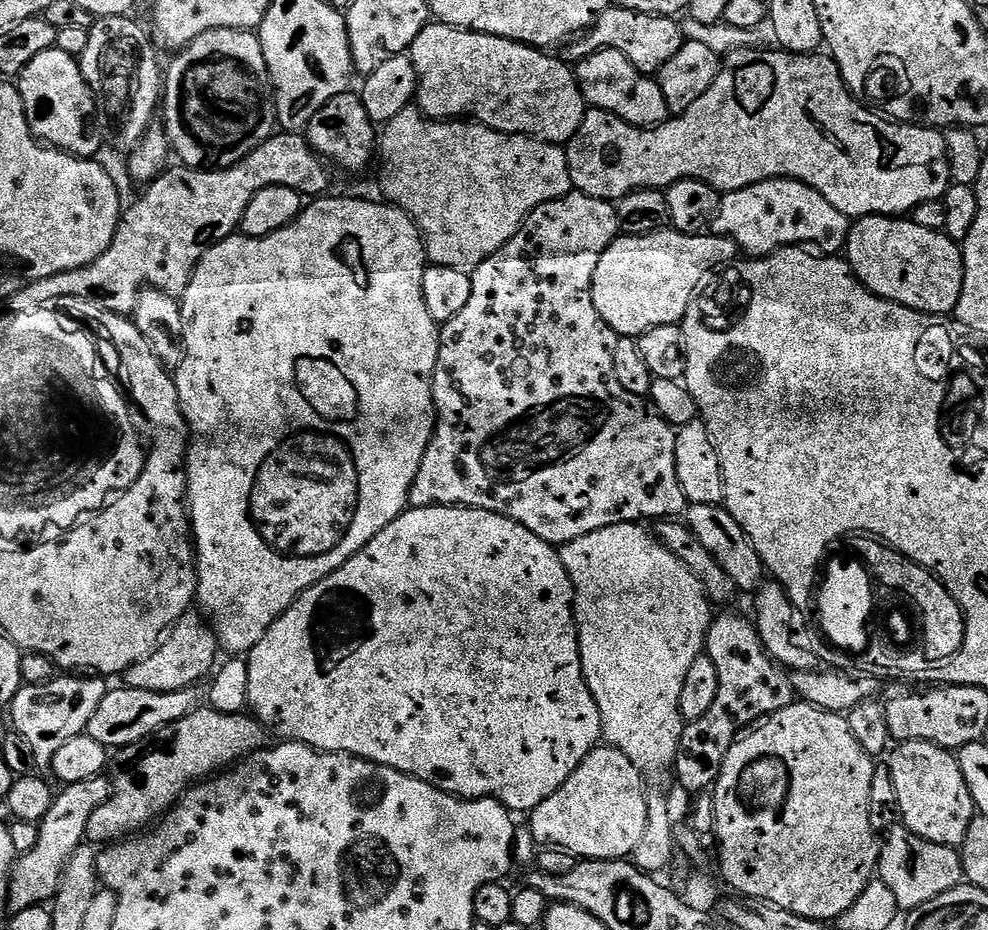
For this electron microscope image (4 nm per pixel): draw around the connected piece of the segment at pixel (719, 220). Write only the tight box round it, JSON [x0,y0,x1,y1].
[714,178,850,257]

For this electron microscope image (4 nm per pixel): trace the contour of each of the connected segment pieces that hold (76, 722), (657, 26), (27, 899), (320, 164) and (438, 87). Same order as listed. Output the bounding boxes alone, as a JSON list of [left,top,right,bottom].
[[10,674,110,765],[562,6,685,77],[8,775,112,912],[6,131,332,317],[410,22,586,145]]

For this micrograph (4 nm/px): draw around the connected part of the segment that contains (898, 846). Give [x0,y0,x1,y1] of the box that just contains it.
[878,826,965,910]

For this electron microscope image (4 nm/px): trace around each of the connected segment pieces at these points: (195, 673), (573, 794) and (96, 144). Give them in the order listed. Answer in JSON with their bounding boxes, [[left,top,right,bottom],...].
[[122,614,217,692],[530,746,646,861],[18,47,102,158]]

